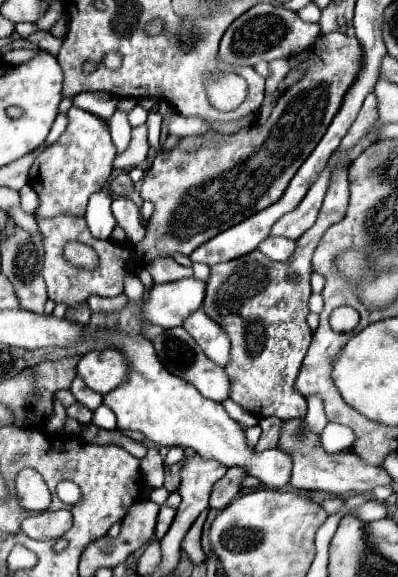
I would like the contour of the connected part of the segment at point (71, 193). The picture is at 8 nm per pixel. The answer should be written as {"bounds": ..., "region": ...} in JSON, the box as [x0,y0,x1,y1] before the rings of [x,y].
{"bounds":[30,107,116,219],"region":[[[70,107],[66,117],[68,117],[66,131],[54,145],[46,147],[36,157],[30,169],[30,185],[40,199],[40,205],[34,211],[36,219],[48,219],[58,215],[84,217],[88,197],[106,185],[114,169],[112,161],[116,157],[116,147],[110,139],[106,123],[78,107]]]}

